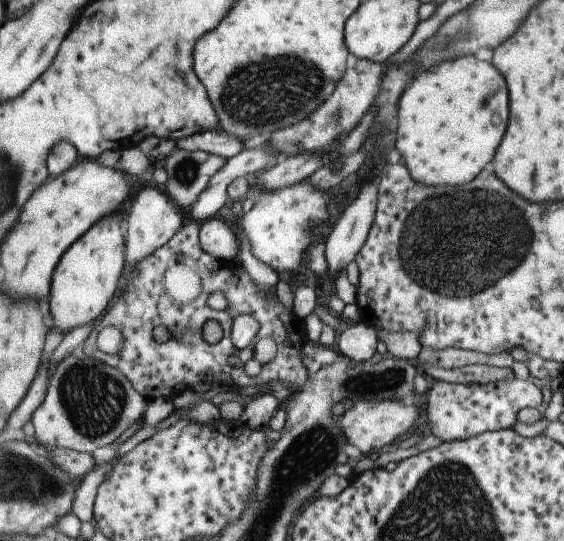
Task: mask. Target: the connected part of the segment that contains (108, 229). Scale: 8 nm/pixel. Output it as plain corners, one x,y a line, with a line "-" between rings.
117,213
98,221
82,238
70,246
54,270
54,282
48,310
53,317
54,330
66,334
78,326
99,320
115,299
122,270
127,266
127,236
122,232
122,220

